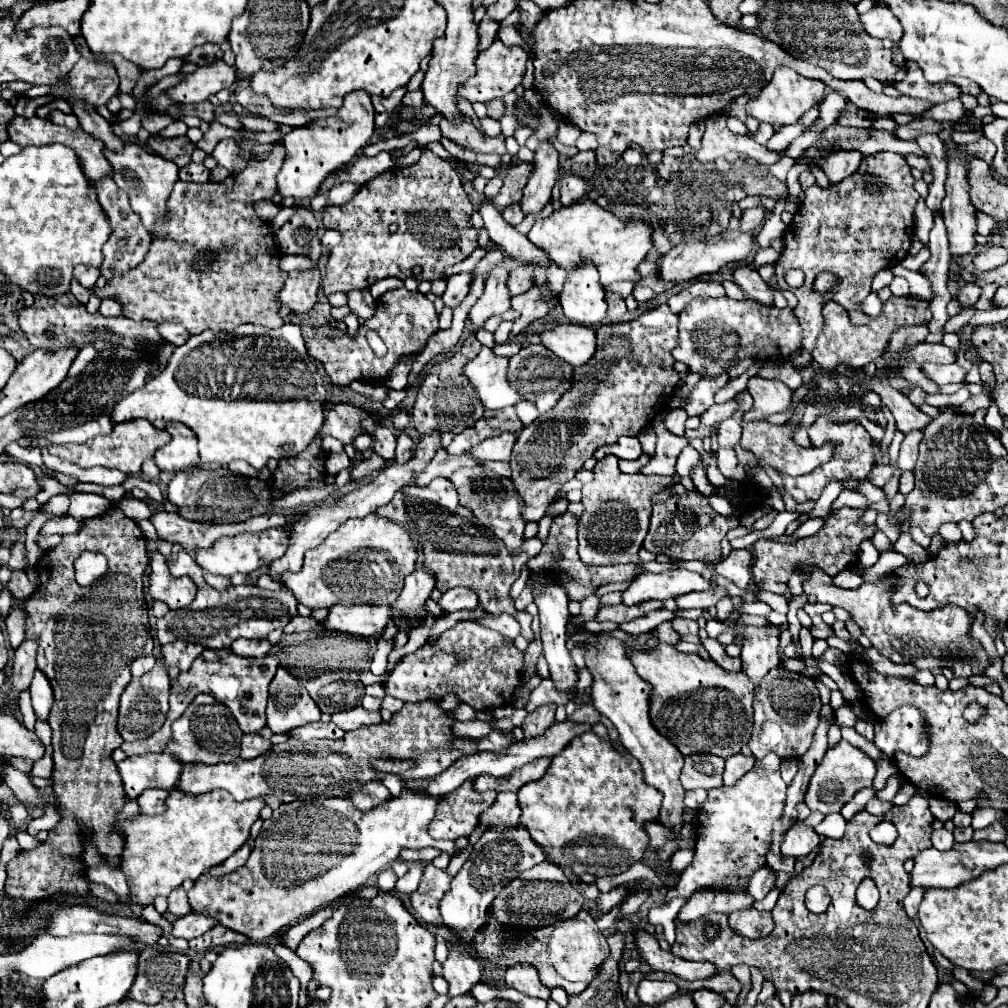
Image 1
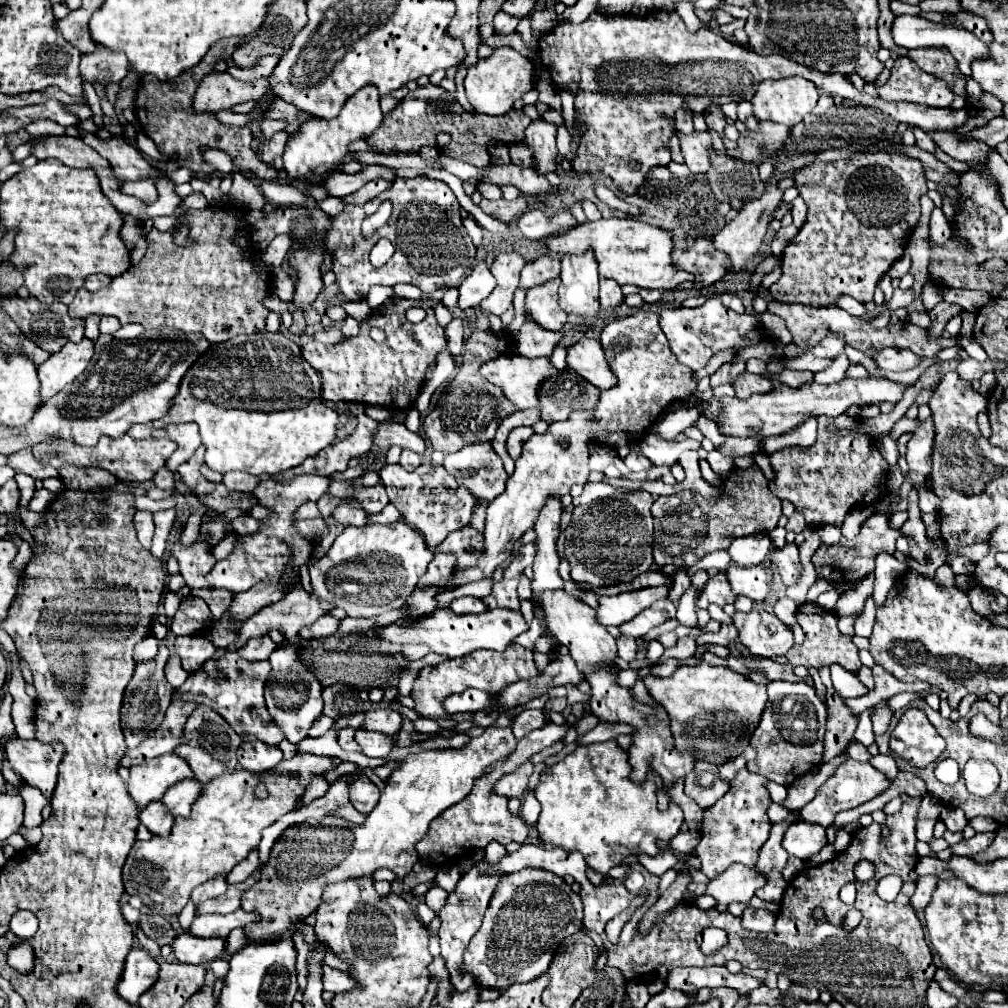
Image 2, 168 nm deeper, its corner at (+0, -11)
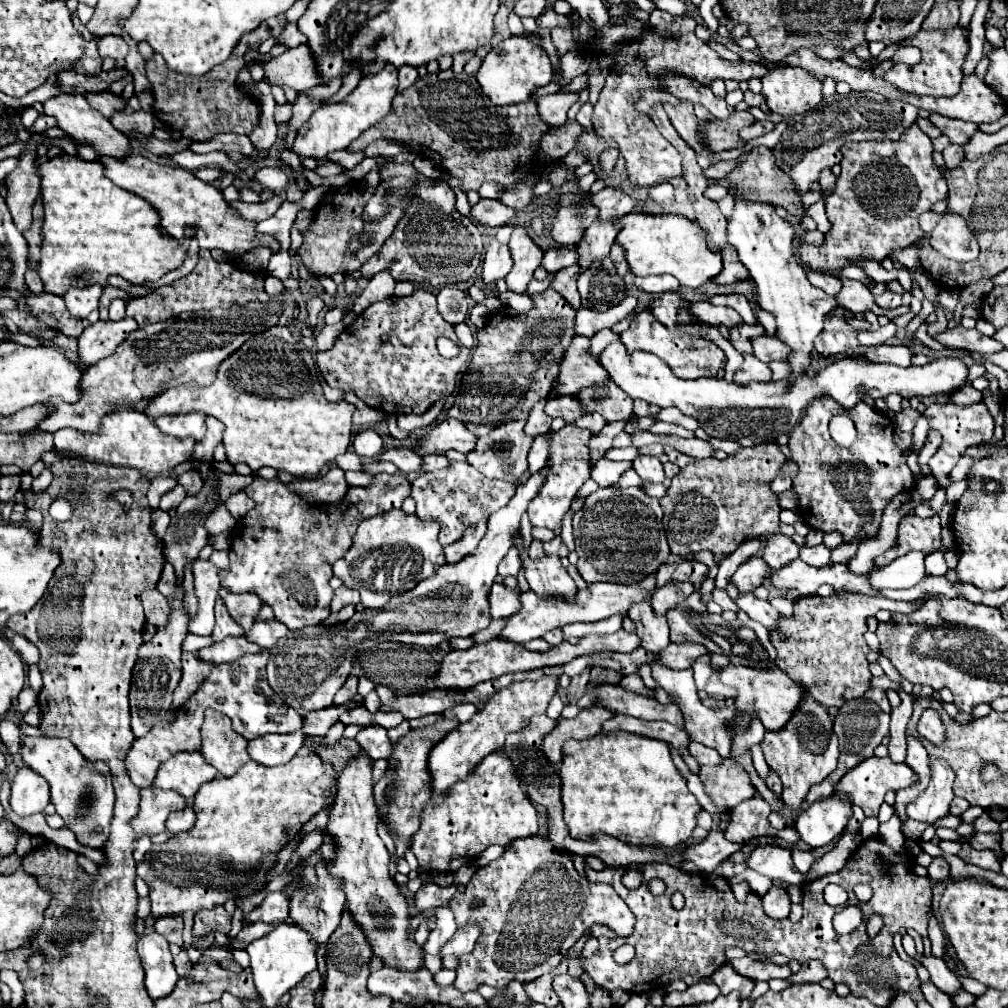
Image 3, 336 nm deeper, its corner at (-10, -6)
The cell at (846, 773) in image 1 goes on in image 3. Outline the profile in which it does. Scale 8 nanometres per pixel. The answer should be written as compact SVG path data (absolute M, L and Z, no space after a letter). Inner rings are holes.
M869 757L863 763L859 763L855 769L845 773L843 779L837 783L837 789L849 793L853 797L853 805L859 805L867 817L875 817L879 813L879 807L881 807L887 791L907 789L907 787L915 785L917 779L919 777L915 775L915 771L911 771L911 767L907 767L905 763L893 763L889 757L883 757L883 759Z

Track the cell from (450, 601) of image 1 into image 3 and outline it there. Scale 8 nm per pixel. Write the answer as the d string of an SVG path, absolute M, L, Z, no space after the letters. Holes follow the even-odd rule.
M493 583L493 589L489 593L489 603L491 603L491 617L501 619L501 617L511 617L513 611L519 611L519 595L521 589L507 589L505 585Z

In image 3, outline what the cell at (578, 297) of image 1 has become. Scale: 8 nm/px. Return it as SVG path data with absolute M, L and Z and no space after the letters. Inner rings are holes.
M595 221L587 231L583 241L579 243L579 265L587 269L595 261L603 261L605 255L609 255L609 247L615 241L615 235L619 233L619 227L611 221Z

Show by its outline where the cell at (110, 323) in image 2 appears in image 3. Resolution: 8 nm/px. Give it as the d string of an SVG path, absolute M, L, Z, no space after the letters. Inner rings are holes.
M113 299L109 305L109 319L113 319L113 321L123 319L125 317L125 305L127 305L125 299Z

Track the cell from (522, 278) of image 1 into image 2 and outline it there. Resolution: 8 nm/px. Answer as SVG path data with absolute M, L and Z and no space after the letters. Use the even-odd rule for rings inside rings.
M541 256L521 270L521 284L519 286L525 290L529 290L533 286L541 286L549 280L559 278L559 270L561 270L561 264L559 264L557 256Z

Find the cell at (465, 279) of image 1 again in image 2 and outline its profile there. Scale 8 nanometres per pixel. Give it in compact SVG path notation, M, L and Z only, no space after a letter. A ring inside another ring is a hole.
M479 262L471 274L461 282L461 286L457 288L459 290L459 302L457 306L461 310L467 310L467 308L477 308L481 300L485 300L495 288L495 278L493 274L489 272L487 264L485 262Z

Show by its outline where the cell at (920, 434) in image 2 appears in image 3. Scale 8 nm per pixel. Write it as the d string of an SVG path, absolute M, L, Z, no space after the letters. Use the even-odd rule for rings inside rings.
M943 403L943 405L929 405L925 409L925 417L931 425L931 429L937 429L943 435L943 443L939 451L931 457L929 465L933 469L933 475L939 481L939 487L949 487L949 473L957 465L959 457L965 453L965 449L973 443L983 443L993 439L993 429L995 429L995 419L991 417L989 409L985 403L975 403L975 405L955 405L955 403Z

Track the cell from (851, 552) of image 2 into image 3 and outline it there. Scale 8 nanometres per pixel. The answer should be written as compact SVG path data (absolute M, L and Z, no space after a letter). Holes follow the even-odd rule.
M903 517L899 523L899 541L895 547L887 549L881 557L875 559L877 567L889 565L893 559L909 553L909 551L921 551L921 553L933 553L941 545L941 525L939 517L921 519L921 517Z

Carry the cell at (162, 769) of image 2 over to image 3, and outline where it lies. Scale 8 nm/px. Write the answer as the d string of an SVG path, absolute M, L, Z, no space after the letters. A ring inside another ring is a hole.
M179 753L179 755L171 755L171 759L167 759L159 767L153 787L173 789L179 795L183 795L187 801L191 801L195 797L195 793L199 791L199 787L203 783L215 779L217 775L219 775L219 771L215 771L215 767L211 767L203 759L203 755Z

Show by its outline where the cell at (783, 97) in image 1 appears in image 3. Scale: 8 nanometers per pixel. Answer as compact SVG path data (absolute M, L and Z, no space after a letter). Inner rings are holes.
M771 67L761 79L763 95L773 113L803 115L821 101L821 81L799 67Z

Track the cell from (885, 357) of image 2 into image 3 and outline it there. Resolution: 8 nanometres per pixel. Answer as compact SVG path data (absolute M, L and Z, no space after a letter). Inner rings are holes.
M879 345L871 347L865 351L865 357L869 361L877 363L893 363L899 367L909 367L911 365L911 349L905 345Z

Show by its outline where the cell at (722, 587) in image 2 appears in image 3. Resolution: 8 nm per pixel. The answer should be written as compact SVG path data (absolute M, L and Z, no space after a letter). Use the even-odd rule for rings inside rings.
M755 555L743 565L739 565L739 569L733 575L733 583L739 587L739 591L755 591L767 579L767 571L771 569L763 561L763 557Z

